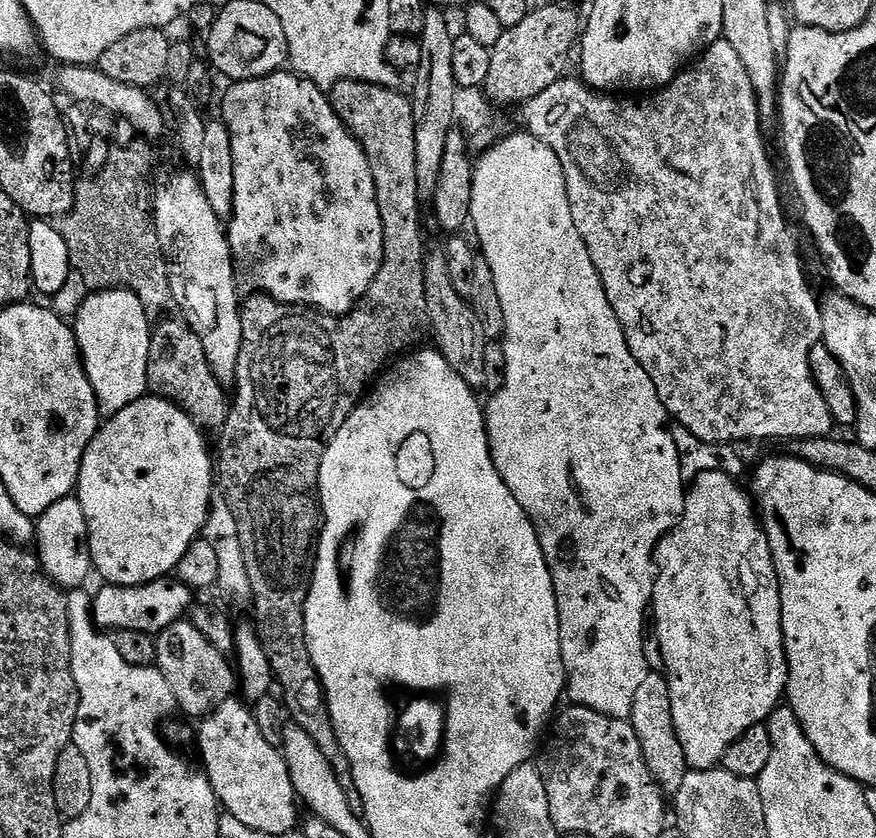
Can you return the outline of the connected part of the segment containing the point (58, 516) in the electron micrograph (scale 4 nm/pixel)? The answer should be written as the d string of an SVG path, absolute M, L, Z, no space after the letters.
M76 496L58 501L50 506L35 523L36 553L44 572L64 590L75 590L85 587L91 574L93 575L93 561L89 551L83 547L87 537L87 522L84 508Z

